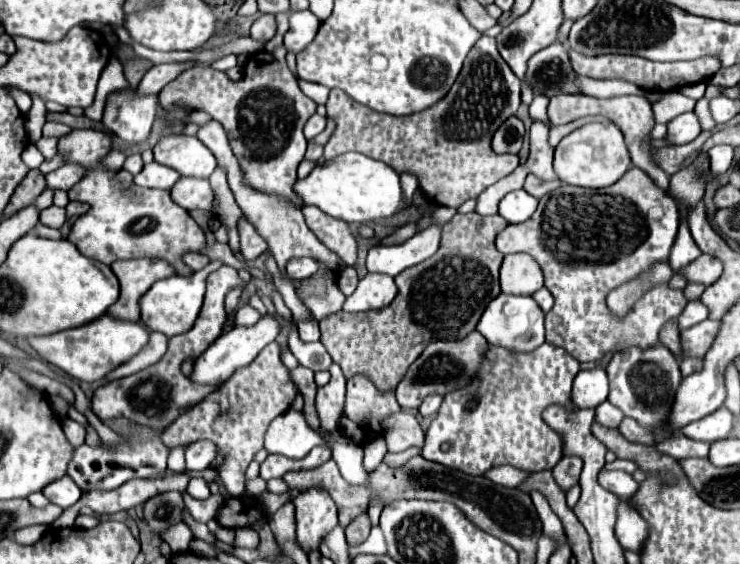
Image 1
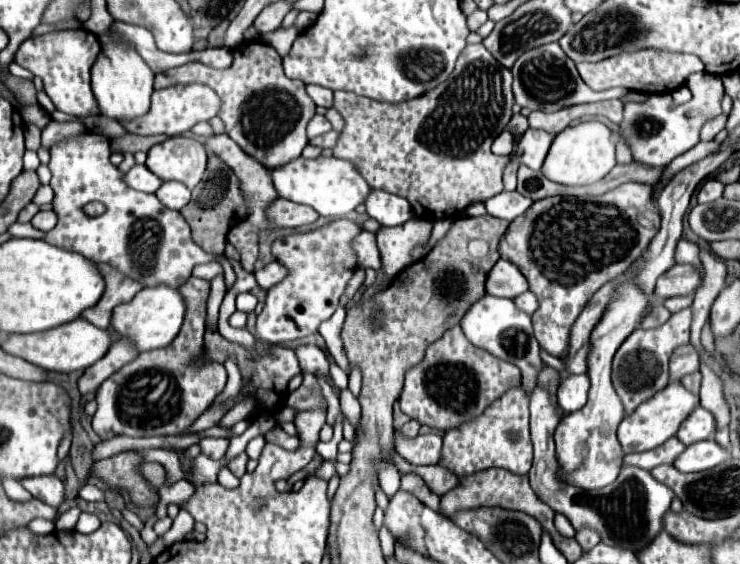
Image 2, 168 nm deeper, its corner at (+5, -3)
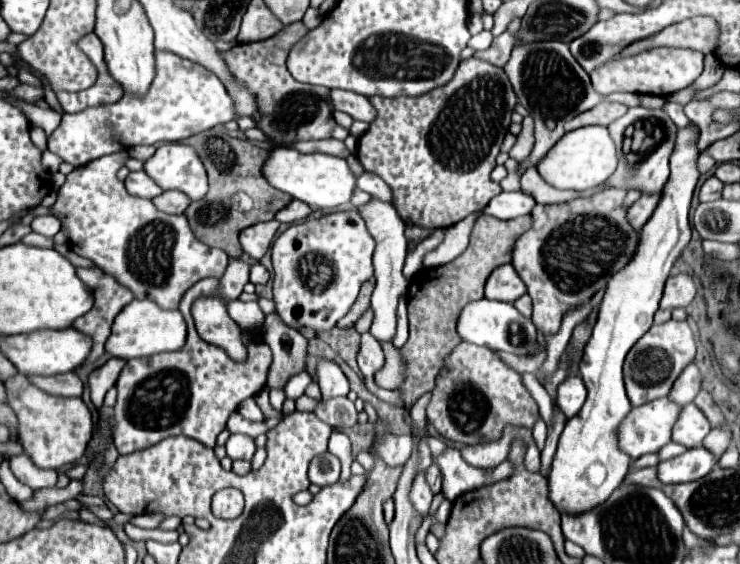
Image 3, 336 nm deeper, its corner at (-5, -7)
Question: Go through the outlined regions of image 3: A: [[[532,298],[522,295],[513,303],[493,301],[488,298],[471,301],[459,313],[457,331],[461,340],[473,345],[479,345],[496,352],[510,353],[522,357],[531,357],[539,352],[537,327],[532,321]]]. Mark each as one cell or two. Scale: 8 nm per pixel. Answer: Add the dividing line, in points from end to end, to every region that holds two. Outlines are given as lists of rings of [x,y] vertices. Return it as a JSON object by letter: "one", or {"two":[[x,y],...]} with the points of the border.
{"A":{"two":[[513,303],[513,306],[523,316],[530,318]]}}

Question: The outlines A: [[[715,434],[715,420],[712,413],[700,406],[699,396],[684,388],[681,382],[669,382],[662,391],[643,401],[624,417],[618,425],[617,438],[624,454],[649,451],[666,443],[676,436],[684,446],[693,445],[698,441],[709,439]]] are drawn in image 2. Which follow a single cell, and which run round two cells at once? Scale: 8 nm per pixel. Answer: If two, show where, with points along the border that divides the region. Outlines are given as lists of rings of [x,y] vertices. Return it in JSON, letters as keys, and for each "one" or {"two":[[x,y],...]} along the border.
{"A":{"two":[[699,406],[696,406],[681,421],[675,432],[676,435]]}}

